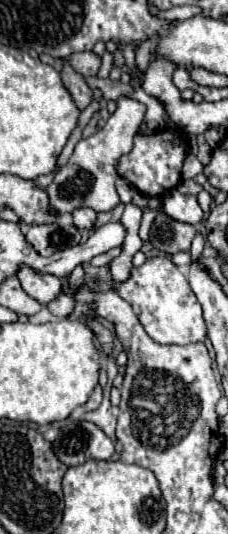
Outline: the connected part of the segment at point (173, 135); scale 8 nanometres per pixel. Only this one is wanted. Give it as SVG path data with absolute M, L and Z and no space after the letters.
M163 130L157 134L137 132L133 150L119 158L117 174L125 178L143 196L165 196L181 182L181 164L185 160L185 140L179 130Z

